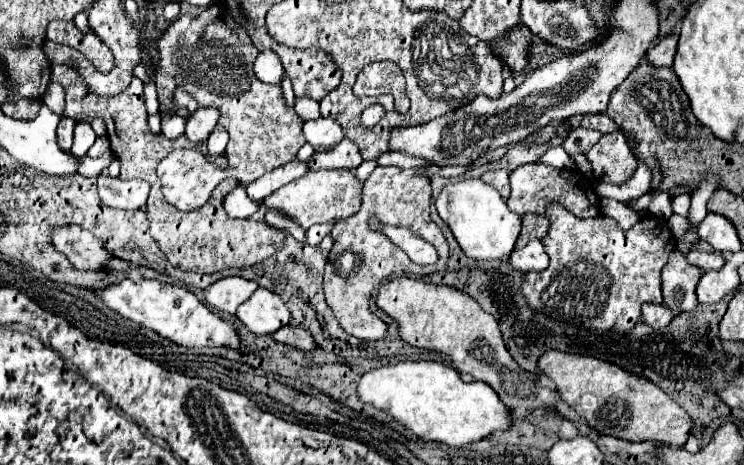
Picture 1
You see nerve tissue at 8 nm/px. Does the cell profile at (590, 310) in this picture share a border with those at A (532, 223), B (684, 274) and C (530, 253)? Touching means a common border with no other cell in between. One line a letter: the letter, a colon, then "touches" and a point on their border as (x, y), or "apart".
A: touches (549, 227)
B: touches (661, 275)
C: touches (548, 257)

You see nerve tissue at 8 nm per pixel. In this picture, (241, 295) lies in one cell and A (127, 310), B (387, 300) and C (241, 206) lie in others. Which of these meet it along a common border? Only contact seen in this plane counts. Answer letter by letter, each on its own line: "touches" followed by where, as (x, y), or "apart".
A: touches (212, 308)
B: apart
C: apart

